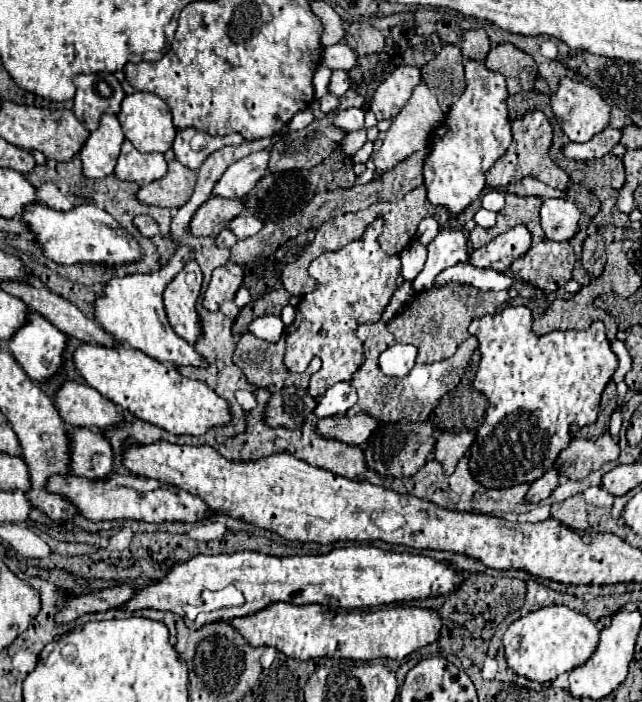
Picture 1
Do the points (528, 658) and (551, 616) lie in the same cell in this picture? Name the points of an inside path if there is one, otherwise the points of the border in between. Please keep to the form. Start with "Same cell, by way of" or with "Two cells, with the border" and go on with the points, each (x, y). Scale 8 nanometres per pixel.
Same cell, by way of (540, 637)

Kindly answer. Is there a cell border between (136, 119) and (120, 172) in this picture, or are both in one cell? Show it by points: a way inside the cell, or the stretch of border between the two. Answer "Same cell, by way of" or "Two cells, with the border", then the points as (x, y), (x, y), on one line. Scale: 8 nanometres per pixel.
Two cells, with the border (126, 139), (129, 140), (129, 142), (132, 142), (133, 146), (135, 146), (135, 148), (137, 148), (137, 150), (140, 150), (141, 152), (164, 154)

